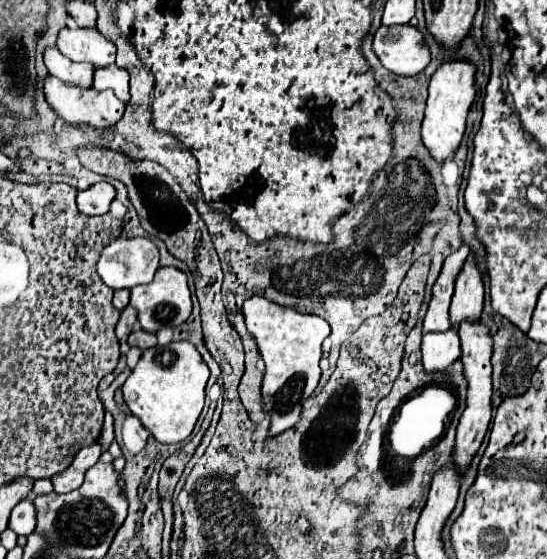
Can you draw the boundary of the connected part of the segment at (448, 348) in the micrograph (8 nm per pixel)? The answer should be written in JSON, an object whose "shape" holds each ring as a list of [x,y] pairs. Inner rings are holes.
{"shape":[[[456,330],[428,332],[422,340],[422,362],[426,372],[438,372],[448,368],[460,358],[460,338]]]}

